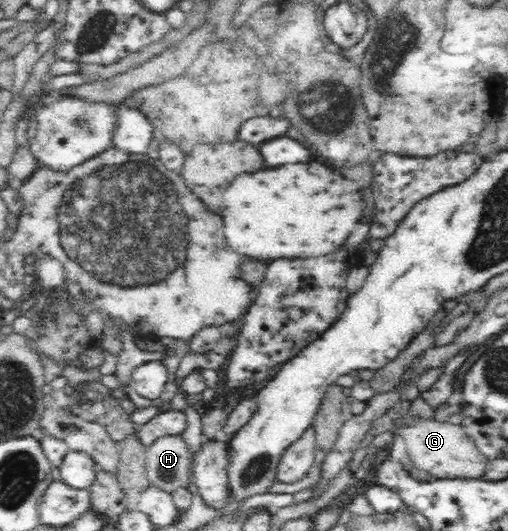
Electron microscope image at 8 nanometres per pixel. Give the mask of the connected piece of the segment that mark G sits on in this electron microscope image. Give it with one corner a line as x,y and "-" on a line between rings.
434,418
422,421
416,419
406,425
400,422
395,428
395,435
406,444
413,467
434,475
436,480
480,479
482,469
486,469
488,459
481,455
461,424
453,424
448,420
436,421

